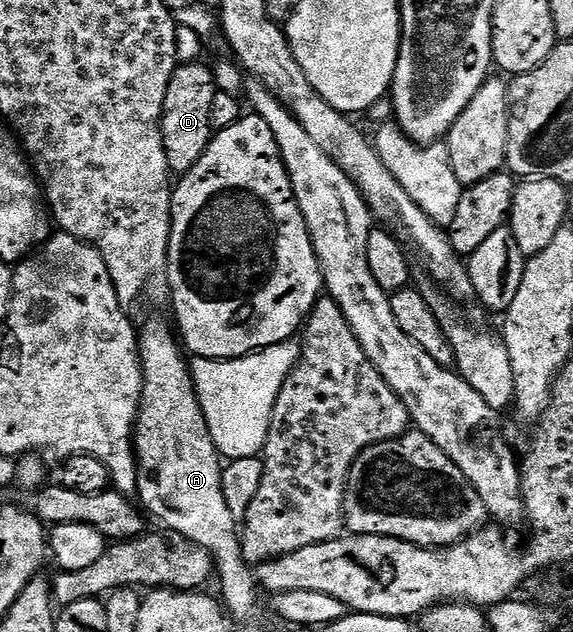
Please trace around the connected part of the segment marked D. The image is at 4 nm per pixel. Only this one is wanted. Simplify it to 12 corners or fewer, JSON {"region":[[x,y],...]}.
{"region":[[178,63],[161,136],[173,174],[191,171],[215,135],[208,63]]}

